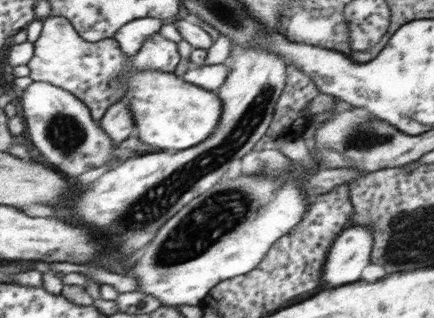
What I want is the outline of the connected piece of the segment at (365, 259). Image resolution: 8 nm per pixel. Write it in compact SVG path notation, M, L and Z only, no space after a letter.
M351 226L333 242L330 260L325 264L325 282L328 286L344 286L360 281L364 268L372 262L374 238L372 226Z

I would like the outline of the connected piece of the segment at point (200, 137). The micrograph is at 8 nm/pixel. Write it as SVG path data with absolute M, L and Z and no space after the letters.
M144 70L134 72L122 77L123 88L127 94L123 97L132 109L134 122L137 123L138 139L150 144L151 150L187 150L196 146L216 132L224 112L224 103L217 92L205 90L204 87L195 86L193 83L180 80L176 73L162 72L160 70Z

